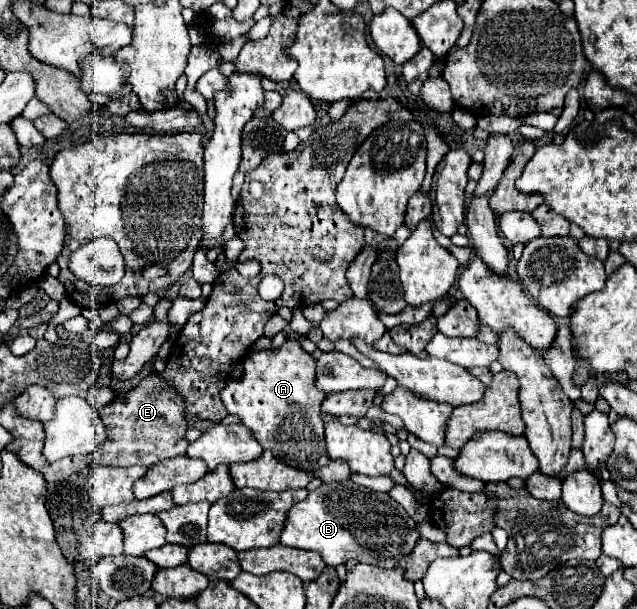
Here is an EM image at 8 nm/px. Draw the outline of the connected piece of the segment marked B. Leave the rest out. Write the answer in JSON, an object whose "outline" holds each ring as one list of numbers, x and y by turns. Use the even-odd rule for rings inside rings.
{"outline":[[351,481,321,485,307,499,291,507,281,543,287,547,319,551,329,567,337,567,349,559,371,563,377,567,395,567,421,539,417,521,391,499]]}

